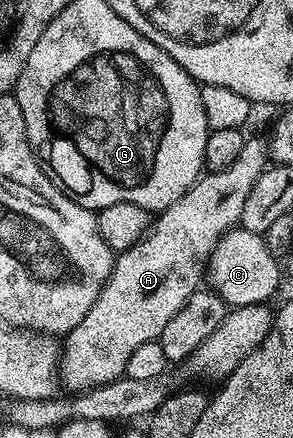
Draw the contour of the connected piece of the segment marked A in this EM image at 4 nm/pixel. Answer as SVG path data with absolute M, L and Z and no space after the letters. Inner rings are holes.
M247 138L240 157L236 157L228 169L210 171L199 177L178 200L160 212L153 220L152 229L140 242L115 258L100 297L96 297L92 309L88 309L84 321L80 321L80 325L76 325L76 329L65 336L64 348L60 353L60 379L65 386L67 383L75 389L89 389L125 376L128 357L132 357L132 352L140 349L140 345L157 341L160 333L164 333L164 325L168 325L168 321L180 313L184 301L188 301L188 297L192 297L192 293L203 286L211 253L227 231L239 226L244 201L267 166L267 140Z

